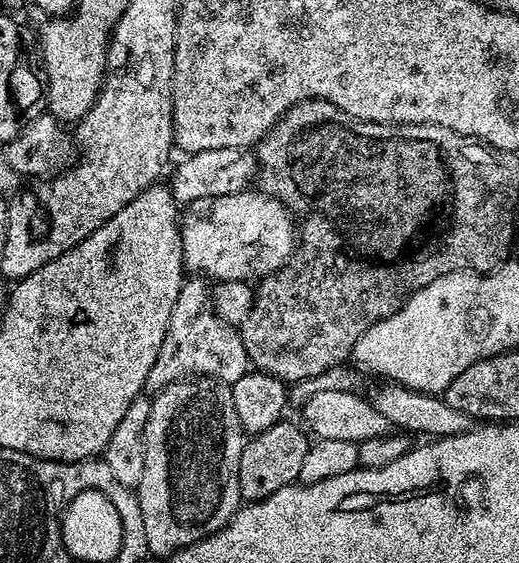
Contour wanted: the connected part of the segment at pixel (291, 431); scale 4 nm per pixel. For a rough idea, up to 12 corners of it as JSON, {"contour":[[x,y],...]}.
{"contour":[[281,420],[244,441],[241,499],[299,482],[309,434]]}

